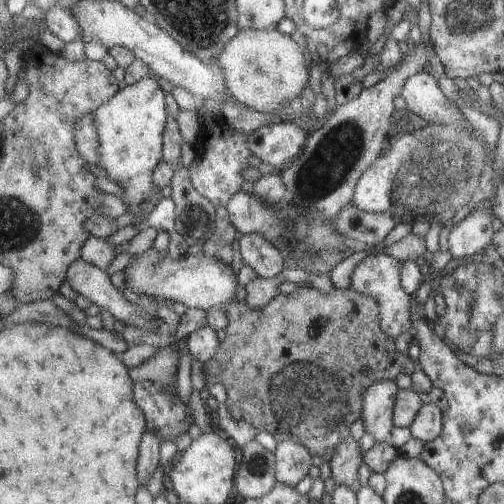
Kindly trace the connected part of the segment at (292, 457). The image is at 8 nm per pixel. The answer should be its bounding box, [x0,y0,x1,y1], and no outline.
[274,441,312,487]

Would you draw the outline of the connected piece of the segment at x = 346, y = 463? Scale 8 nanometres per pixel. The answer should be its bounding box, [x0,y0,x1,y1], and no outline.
[329,436,362,493]

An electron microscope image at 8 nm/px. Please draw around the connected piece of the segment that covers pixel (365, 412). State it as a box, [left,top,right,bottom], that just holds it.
[361,381,399,442]

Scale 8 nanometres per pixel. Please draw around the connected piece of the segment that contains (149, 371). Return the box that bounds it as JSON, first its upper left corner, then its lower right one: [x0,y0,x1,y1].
[130,347,180,387]

